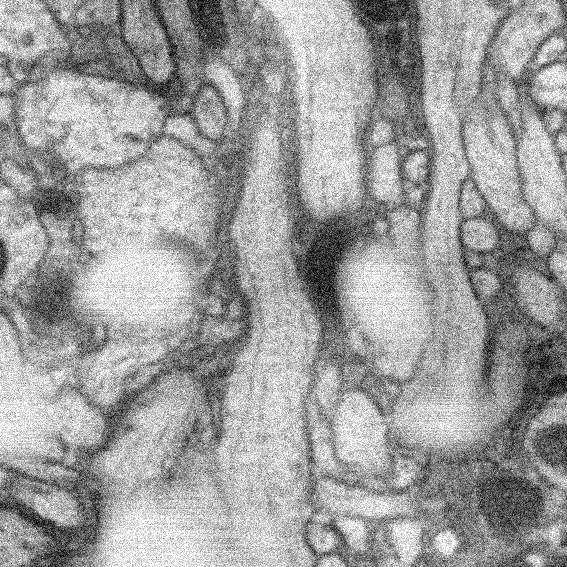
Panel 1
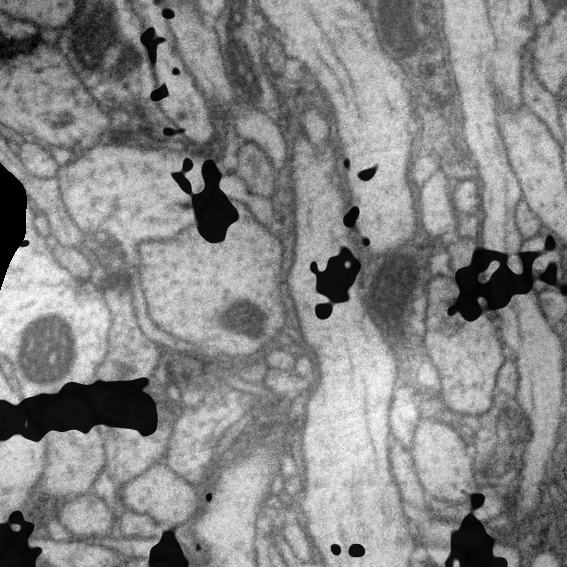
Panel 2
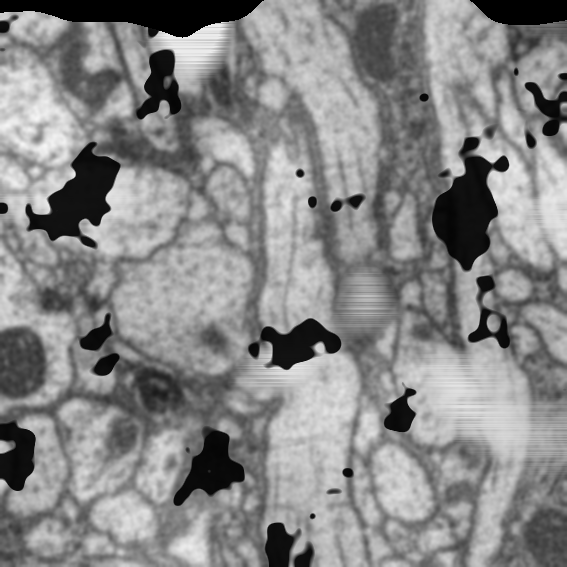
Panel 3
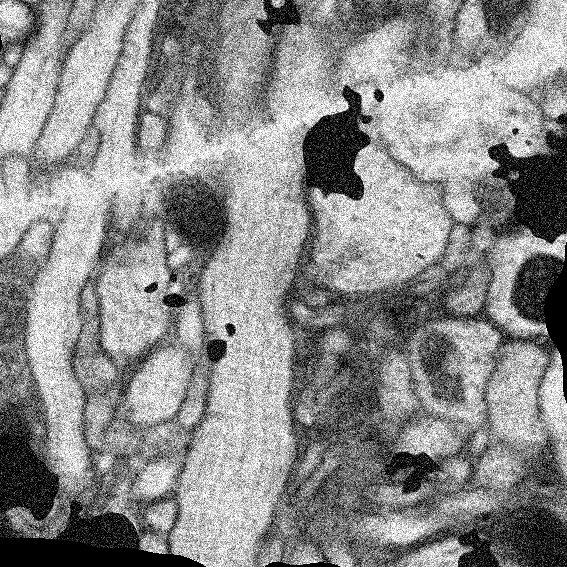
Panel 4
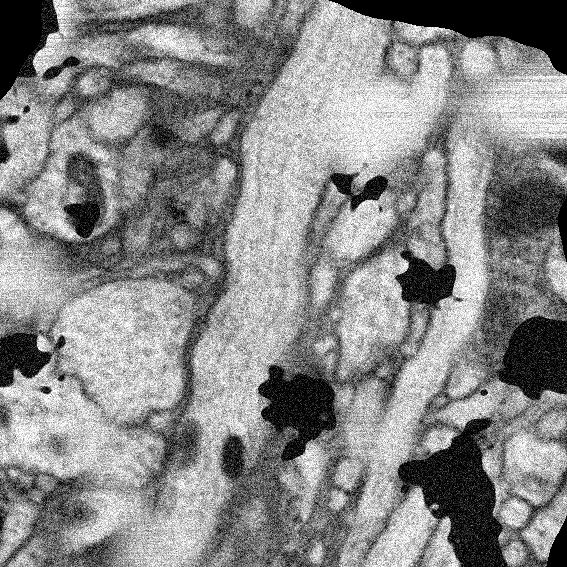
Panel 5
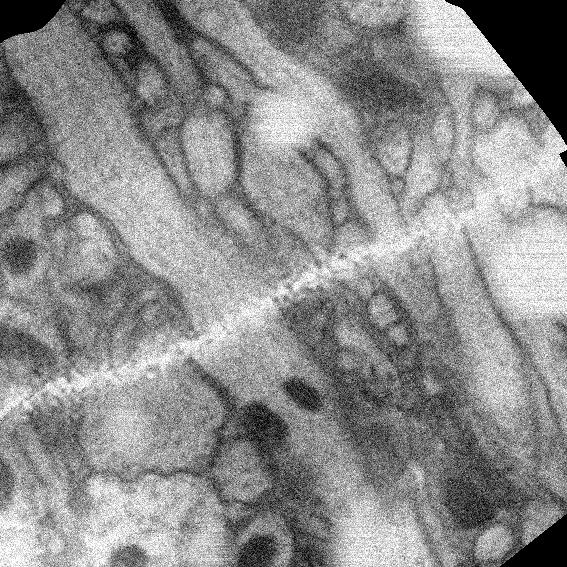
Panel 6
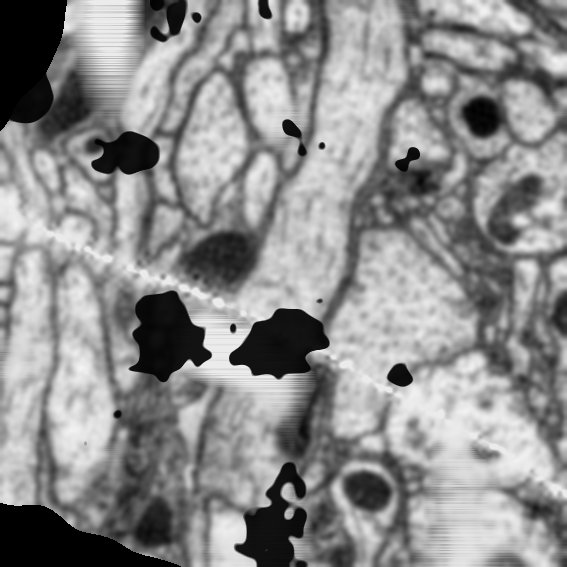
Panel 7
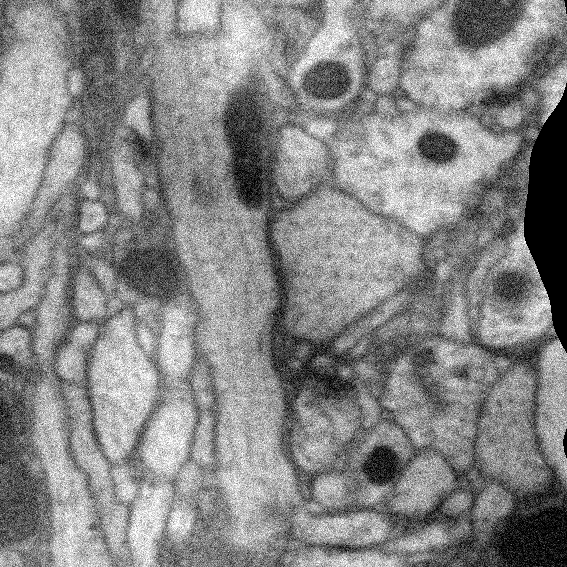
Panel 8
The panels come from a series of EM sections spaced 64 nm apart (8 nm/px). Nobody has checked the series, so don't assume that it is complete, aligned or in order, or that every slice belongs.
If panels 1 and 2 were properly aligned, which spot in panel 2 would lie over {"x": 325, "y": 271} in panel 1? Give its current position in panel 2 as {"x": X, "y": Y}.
{"x": 392, "y": 312}

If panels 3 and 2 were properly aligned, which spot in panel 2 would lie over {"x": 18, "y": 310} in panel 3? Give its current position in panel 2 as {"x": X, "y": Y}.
{"x": 48, "y": 298}

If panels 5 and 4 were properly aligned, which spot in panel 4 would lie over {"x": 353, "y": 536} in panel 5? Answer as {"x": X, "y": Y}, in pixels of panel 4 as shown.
{"x": 137, "y": 69}

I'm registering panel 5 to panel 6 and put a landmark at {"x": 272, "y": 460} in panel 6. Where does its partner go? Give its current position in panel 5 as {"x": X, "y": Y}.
{"x": 160, "y": 472}

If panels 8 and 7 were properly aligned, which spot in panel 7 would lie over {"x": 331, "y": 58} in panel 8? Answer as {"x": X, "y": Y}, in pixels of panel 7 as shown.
{"x": 368, "y": 514}

